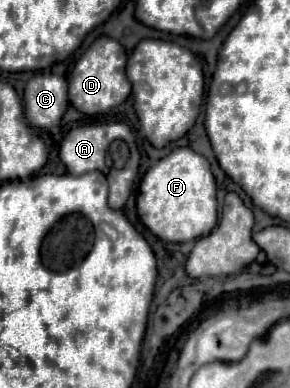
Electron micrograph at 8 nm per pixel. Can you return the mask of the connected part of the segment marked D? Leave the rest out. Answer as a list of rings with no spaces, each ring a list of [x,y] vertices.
[[[99,37],[83,53],[83,57],[77,61],[75,69],[69,75],[69,101],[71,101],[71,105],[85,115],[109,113],[113,107],[121,105],[131,93],[131,85],[125,75],[125,63],[127,63],[127,53],[123,51],[121,43],[111,37]]]

